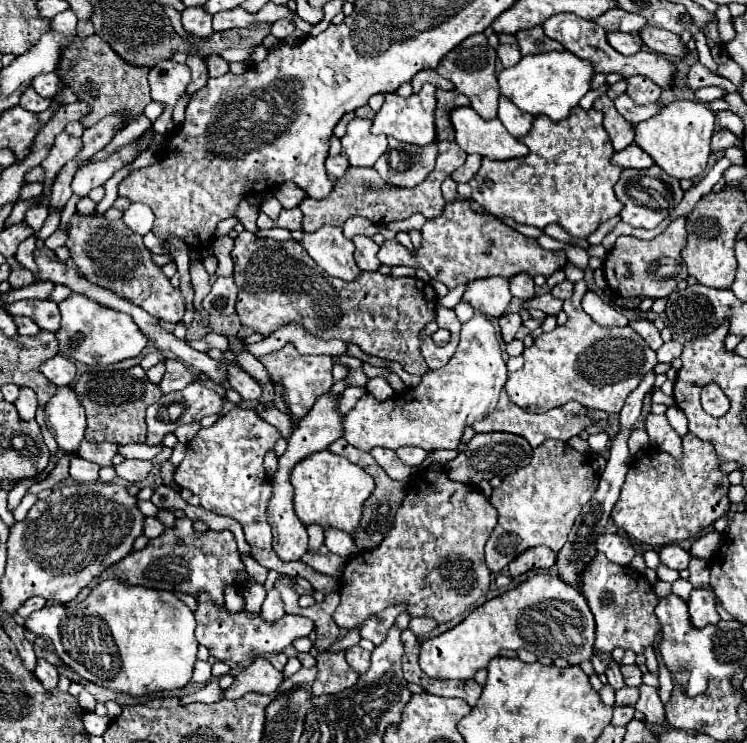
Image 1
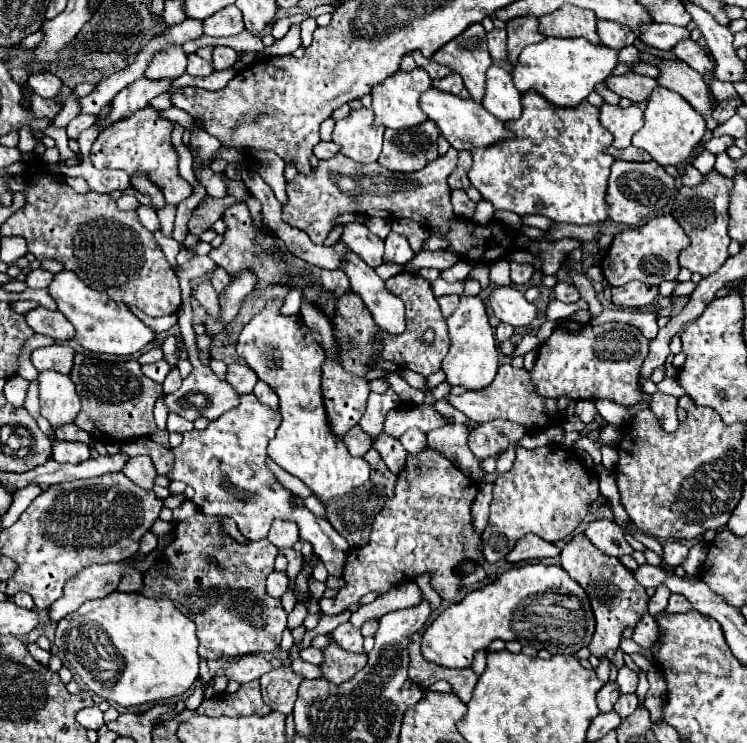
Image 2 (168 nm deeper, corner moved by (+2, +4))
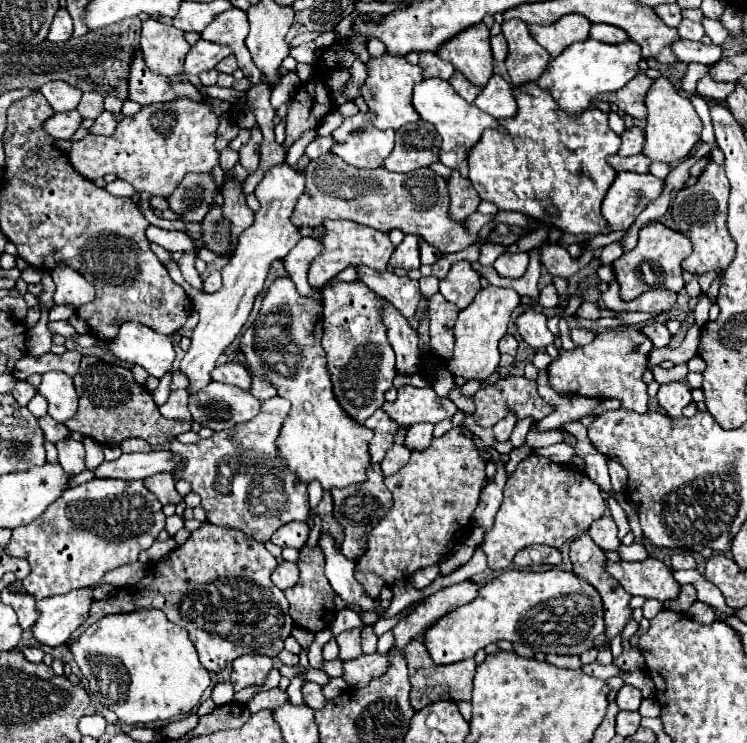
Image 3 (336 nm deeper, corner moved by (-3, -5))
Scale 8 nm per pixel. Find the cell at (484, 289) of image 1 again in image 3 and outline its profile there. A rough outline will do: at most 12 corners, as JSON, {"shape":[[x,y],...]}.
{"shape":[[527,307],[515,321],[521,339],[535,349],[555,341],[547,317]]}

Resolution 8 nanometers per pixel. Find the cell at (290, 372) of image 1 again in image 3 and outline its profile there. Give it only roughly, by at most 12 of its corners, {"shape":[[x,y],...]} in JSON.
{"shape":[[275,279],[241,337],[291,401],[277,439],[299,481],[363,483],[373,431],[333,397],[321,301]]}

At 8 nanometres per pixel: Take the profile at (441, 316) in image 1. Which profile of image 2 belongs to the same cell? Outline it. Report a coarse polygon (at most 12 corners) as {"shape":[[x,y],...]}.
{"shape":[[458,294],[438,298],[442,314],[448,318],[458,306]]}

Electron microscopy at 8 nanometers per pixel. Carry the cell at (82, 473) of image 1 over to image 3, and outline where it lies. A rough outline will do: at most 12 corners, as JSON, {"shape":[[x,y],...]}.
{"shape":[[81,441],[57,443],[59,465],[69,475],[85,467]]}

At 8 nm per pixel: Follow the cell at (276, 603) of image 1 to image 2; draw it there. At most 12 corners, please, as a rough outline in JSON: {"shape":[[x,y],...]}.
{"shape":[[286,570],[270,572],[268,594],[280,598],[288,590]]}

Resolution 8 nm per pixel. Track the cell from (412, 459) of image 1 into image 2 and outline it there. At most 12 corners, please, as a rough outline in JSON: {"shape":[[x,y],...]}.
{"shape":[[410,428],[400,436],[406,452],[416,454],[426,446],[426,434]]}

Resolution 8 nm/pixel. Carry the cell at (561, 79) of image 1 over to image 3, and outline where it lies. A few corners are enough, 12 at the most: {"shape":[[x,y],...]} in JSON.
{"shape":[[579,41],[537,85],[581,115],[639,73],[635,41]]}

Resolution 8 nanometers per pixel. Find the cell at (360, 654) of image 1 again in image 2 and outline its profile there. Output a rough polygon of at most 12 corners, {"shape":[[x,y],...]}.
{"shape":[[350,622],[340,624],[332,640],[348,652],[364,652],[364,638]]}

